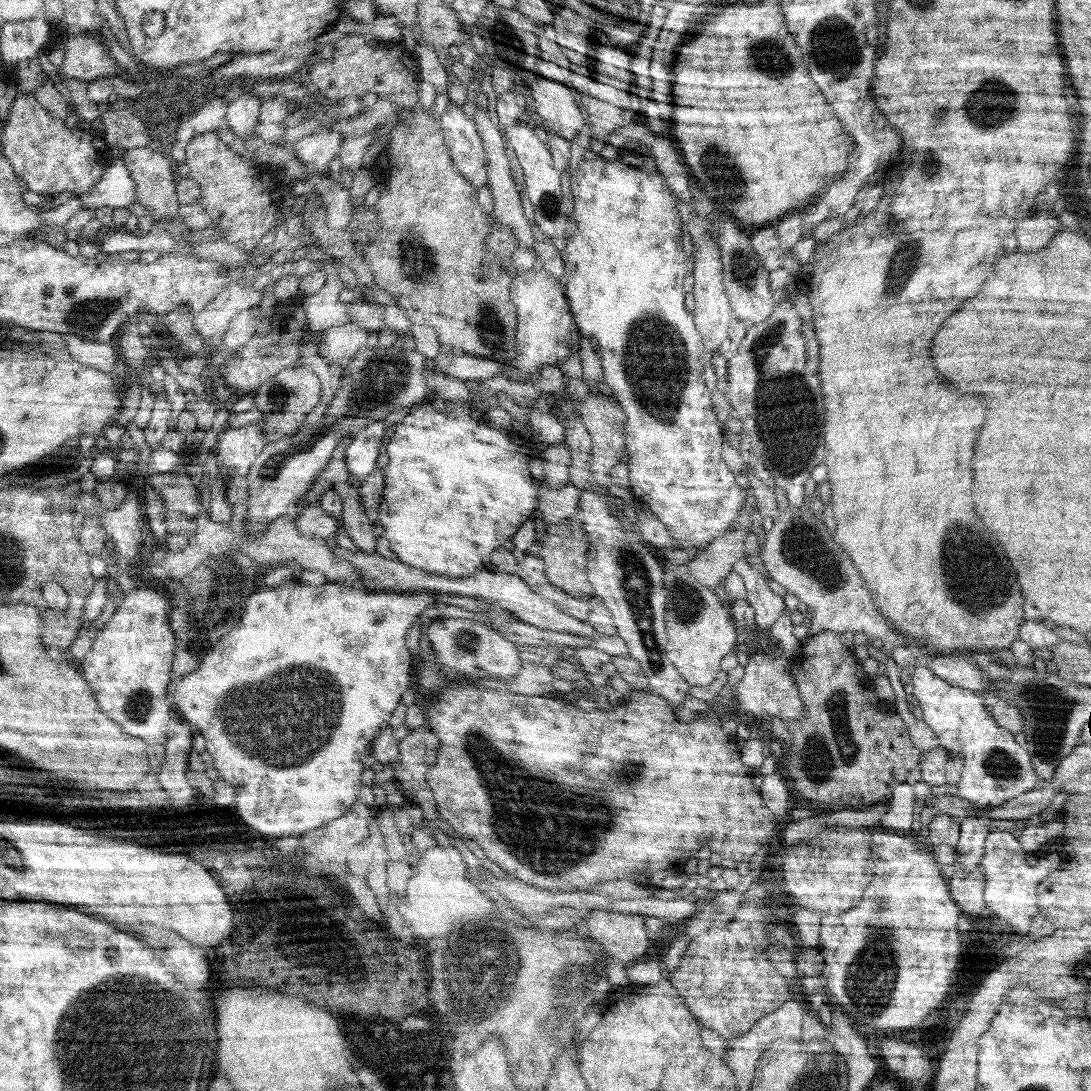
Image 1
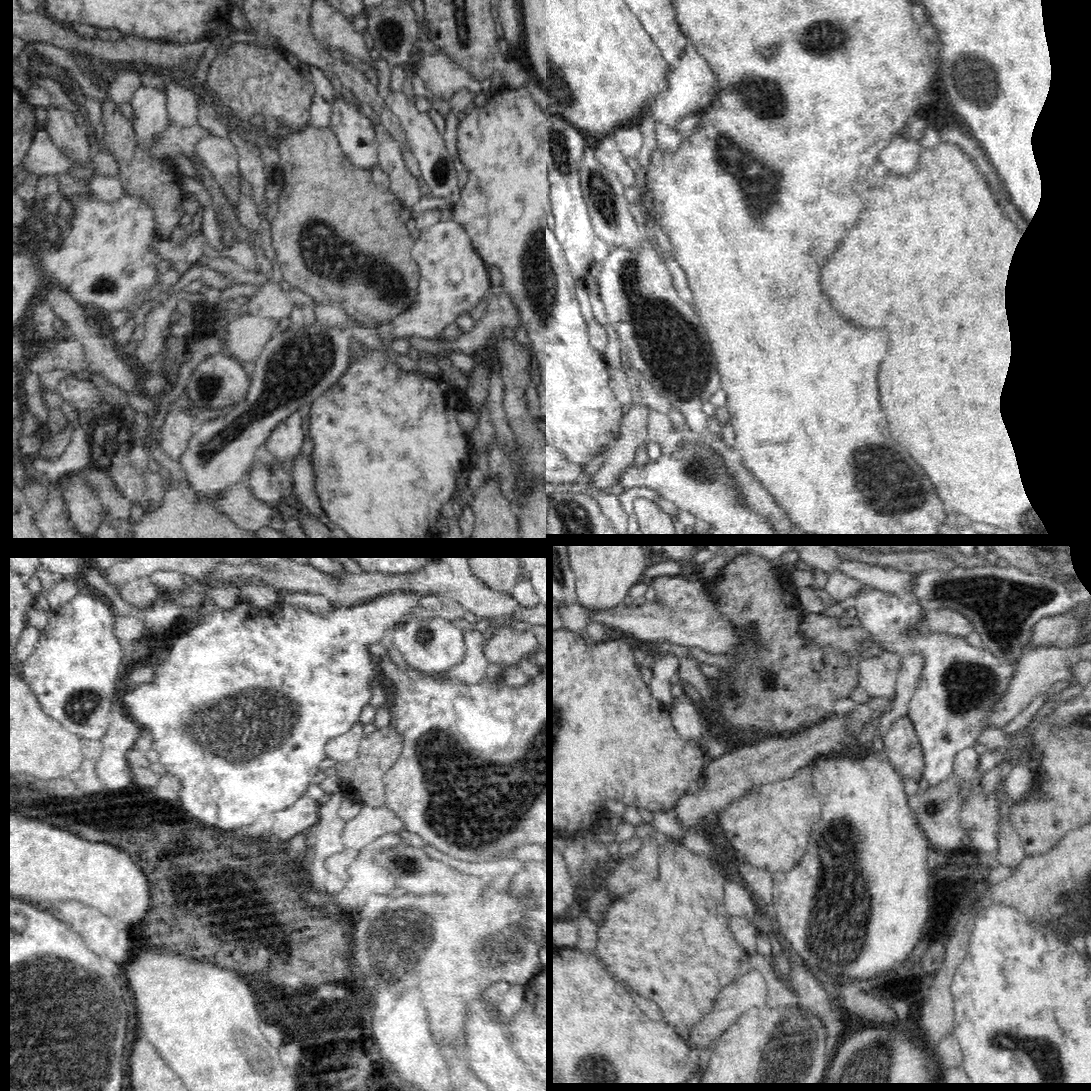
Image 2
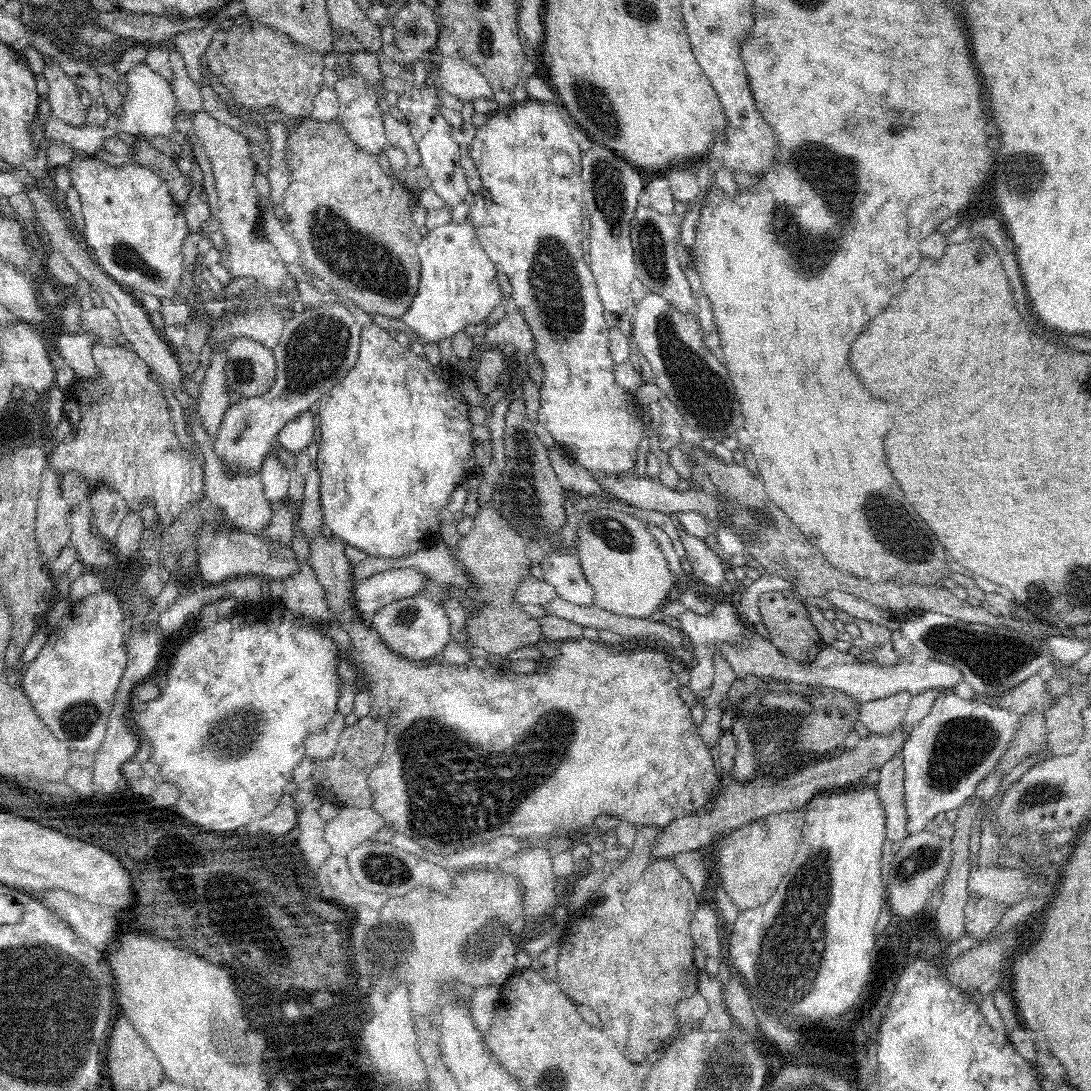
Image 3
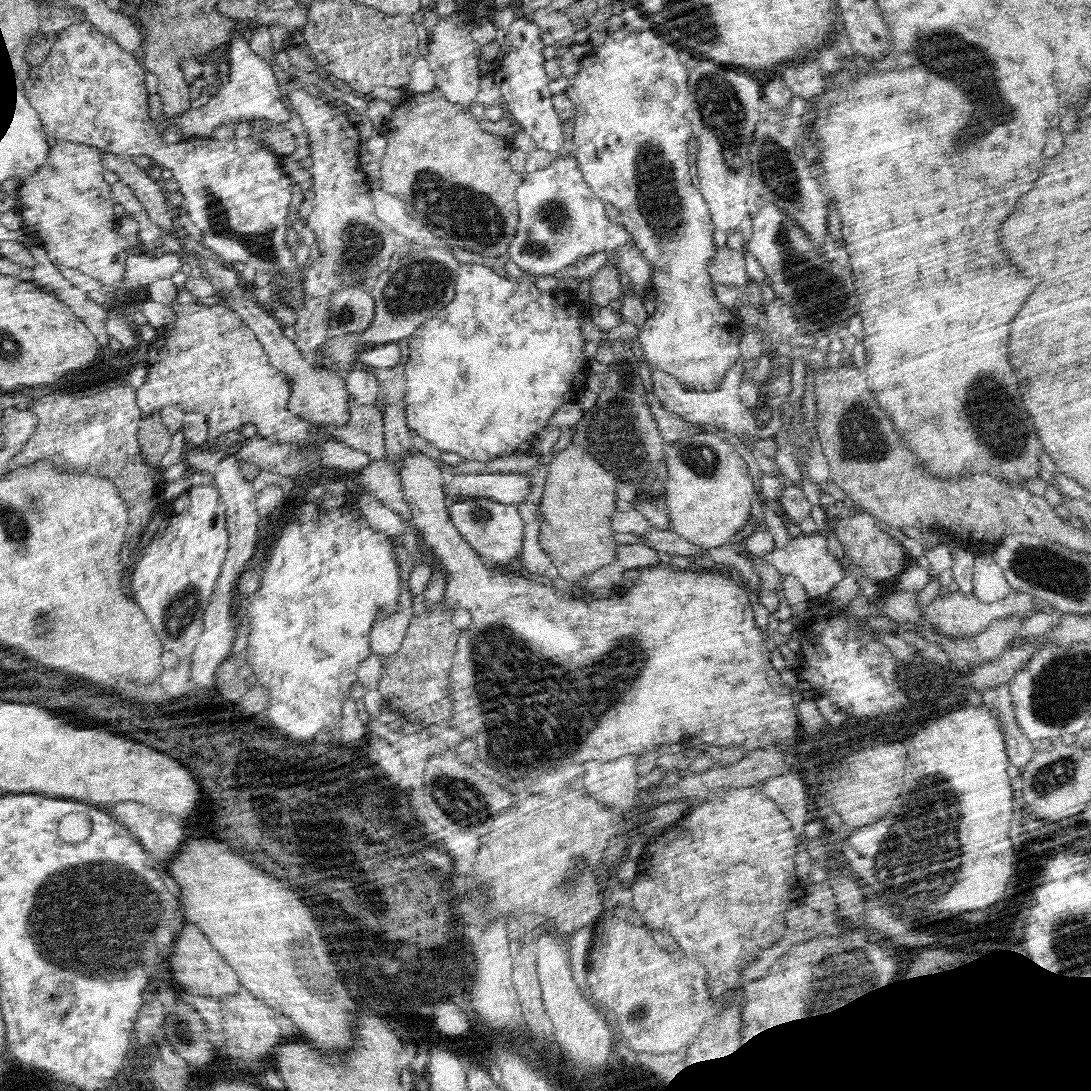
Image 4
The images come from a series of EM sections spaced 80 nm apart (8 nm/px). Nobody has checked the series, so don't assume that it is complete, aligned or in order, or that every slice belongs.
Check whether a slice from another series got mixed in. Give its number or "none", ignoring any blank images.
none

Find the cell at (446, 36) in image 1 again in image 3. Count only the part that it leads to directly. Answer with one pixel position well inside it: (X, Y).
(344, 14)

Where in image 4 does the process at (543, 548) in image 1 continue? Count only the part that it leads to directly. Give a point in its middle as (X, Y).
(576, 540)

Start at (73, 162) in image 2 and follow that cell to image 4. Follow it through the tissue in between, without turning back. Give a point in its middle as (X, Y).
(178, 24)

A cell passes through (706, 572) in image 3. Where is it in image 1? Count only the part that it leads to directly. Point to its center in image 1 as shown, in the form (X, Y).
(769, 607)

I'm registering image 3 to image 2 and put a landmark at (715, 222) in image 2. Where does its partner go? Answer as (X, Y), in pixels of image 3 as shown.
(758, 285)

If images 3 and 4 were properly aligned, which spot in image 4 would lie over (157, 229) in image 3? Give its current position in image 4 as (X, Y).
(253, 200)

